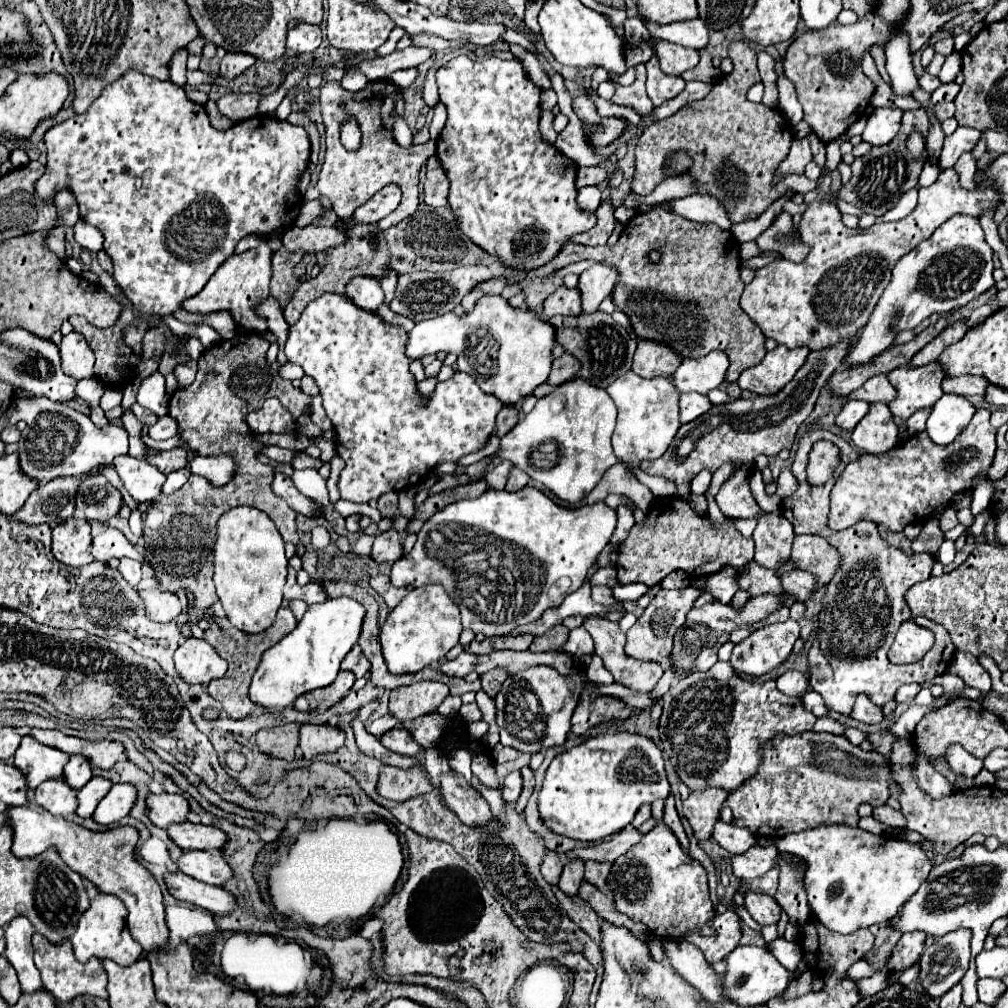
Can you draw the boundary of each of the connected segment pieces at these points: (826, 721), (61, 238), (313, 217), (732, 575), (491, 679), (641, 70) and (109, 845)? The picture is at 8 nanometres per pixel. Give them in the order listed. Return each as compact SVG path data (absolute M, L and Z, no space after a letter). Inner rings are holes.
M822 716L822 718L818 718L816 720L816 724L814 724L814 728L812 728L814 732L830 732L830 734L842 734L846 728L842 726L842 724L838 724L836 720L832 720L832 718L828 718L828 716Z
M56 226L52 232L50 232L50 236L46 238L46 246L50 248L50 250L54 250L54 254L58 256L58 258L66 258L66 252L64 252L64 242L66 242L66 232L64 232L64 226Z
M304 200L304 204L302 204L302 208L300 208L300 214L298 214L298 218L296 218L296 226L298 228L306 228L306 226L310 226L310 224L314 224L318 218L322 218L326 214L326 210L324 210L324 206L320 204L320 200L314 200L314 202L306 202Z
M722 568L716 574L710 574L706 578L706 594L710 594L714 600L720 600L722 604L730 604L730 598L736 594L738 586L738 574L744 568Z
M498 668L498 670L490 670L490 672L486 672L486 674L480 676L480 680L482 680L482 690L484 690L490 698L496 698L496 694L500 692L500 688L502 688L502 684L504 684L506 678L508 678L508 674L502 672L500 668Z
M638 64L636 66L636 80L634 80L634 84L630 84L630 86L616 86L616 94L612 96L612 102L620 104L620 106L630 106L640 116L650 114L654 106L652 106L652 102L650 102L650 98L646 94L644 82L646 82L646 68L644 68L644 64Z
M32 800L24 806L10 806L6 810L6 824L12 828L16 858L36 858L48 848L56 848L60 858L80 876L90 880L100 892L114 894L128 908L128 928L132 938L142 946L142 958L154 950L166 950L168 926L164 922L162 892L152 874L134 860L134 848L138 832L130 826L118 826L106 832L90 832L74 822L62 820L62 816L50 816L44 808L38 808Z

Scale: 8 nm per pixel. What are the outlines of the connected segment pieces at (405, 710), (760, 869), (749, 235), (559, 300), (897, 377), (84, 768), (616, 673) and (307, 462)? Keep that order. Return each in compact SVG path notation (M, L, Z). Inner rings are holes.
M418 682L396 688L390 692L390 714L398 722L414 720L430 710L436 710L448 694L448 688L436 682Z
M754 846L750 852L744 852L742 856L732 856L732 874L740 880L746 878L758 878L770 868L774 868L774 856L778 850L774 846Z
M788 194L788 196L780 198L780 200L776 200L762 216L754 218L754 220L746 220L746 222L740 222L740 224L732 224L730 232L734 234L734 238L736 238L740 244L742 244L742 242L748 242L748 240L756 240L756 236L772 224L774 216L782 210L784 202L790 200L790 198L792 198L792 194Z
M560 286L552 296L548 296L544 300L544 314L548 318L556 316L556 314L578 316L578 312L582 312L582 308L580 308L580 292L578 290L570 290L570 288Z
M938 362L922 368L900 366L898 370L892 370L888 380L896 388L898 396L888 404L890 412L906 420L920 408L932 408L934 402L944 394L940 388L944 376L946 372Z
M70 756L70 760L64 766L64 782L70 788L80 790L90 778L92 778L90 764L86 764L86 760L82 760L82 756Z
M590 616L590 618L586 618L584 628L590 632L590 636L592 636L592 640L594 640L594 652L602 658L604 666L612 672L614 682L624 684L626 688L634 690L636 694L646 694L646 692L650 692L650 690L656 686L656 682L662 678L664 670L662 670L660 664L640 662L640 660L628 658L628 656L624 654L624 642L626 642L626 638L624 638L624 634L622 634L622 630L618 628L616 622L608 622L608 620L604 620L604 618Z
M298 452L298 456L296 456L294 462L292 462L292 468L294 468L294 470L320 468L320 466L322 466L322 460L314 460L314 458L310 458L308 454L304 454L304 452Z

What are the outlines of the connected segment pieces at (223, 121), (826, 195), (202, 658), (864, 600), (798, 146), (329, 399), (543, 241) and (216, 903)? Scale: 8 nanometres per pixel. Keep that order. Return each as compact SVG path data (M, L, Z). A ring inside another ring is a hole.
M208 102L204 108L206 108L206 112L208 112L210 124L212 124L216 130L228 130L228 128L232 126L232 122L230 122L226 116L222 116L222 114L218 112L218 108L216 108L214 102Z
M824 168L824 180L818 180L816 188L818 188L818 196L814 198L814 202L810 202L810 206L806 208L800 220L800 236L802 242L810 246L810 254L800 264L778 258L768 266L756 270L756 278L744 288L742 302L740 302L744 312L762 328L762 334L766 338L774 338L778 344L784 344L788 348L808 346L810 350L820 350L820 348L828 348L830 344L836 344L846 336L856 336L864 328L866 320L870 318L870 312L874 310L884 288L888 286L894 264L904 254L908 254L920 242L928 240L934 234L934 230L942 226L946 220L950 220L952 216L964 214L964 216L980 218L986 210L996 208L1002 202L1002 194L990 186L978 184L976 190L962 188L954 168L948 168L938 174L938 180L932 186L918 188L918 206L904 220L878 222L866 230L852 230L842 224L840 210L830 200L830 170Z
M198 638L184 640L184 644L174 652L174 666L178 676L186 684L210 684L226 674L226 660L220 658L214 648Z
M810 430L800 438L796 458L792 462L792 474L798 480L796 492L782 500L782 516L794 526L794 534L816 534L826 538L840 554L840 566L832 580L826 584L826 592L822 596L822 610L818 614L818 636L808 652L808 668L810 668L810 688L818 692L828 710L850 714L854 700L858 694L866 694L872 704L884 706L894 698L894 692L902 684L922 684L946 672L956 648L944 630L942 624L932 622L928 618L914 618L918 626L930 628L936 634L936 642L932 650L916 664L896 666L888 662L888 650L894 642L894 636L902 622L910 620L910 608L906 608L904 594L918 582L930 578L936 556L932 554L906 554L898 546L882 540L874 522L858 522L848 530L834 532L826 528L828 514L828 496L836 480L842 474L848 462L856 462L860 454L844 442L840 436L826 430ZM818 440L830 440L840 450L840 464L833 477L822 486L810 486L806 480L808 454L812 444Z
M794 140L792 142L792 150L788 154L788 158L782 162L780 172L782 174L802 174L804 166L812 160L812 150L810 150L810 142L808 140Z
M320 296L308 304L302 318L290 326L286 356L290 362L300 364L304 372L316 380L324 400L324 410L334 424L336 452L346 462L338 480L344 500L368 502L392 490L400 492L424 480L438 462L456 462L470 452L478 452L490 440L496 414L502 410L502 402L496 396L484 394L474 378L464 372L454 372L450 380L438 382L432 398L424 406L420 394L416 392L416 382L408 370L408 360L402 352L404 346L404 328L380 320L374 312L354 308L348 296Z
M456 56L438 69L436 81L440 102L447 109L446 124L436 140L436 156L450 180L448 204L458 228L476 246L490 256L498 256L502 266L528 272L554 260L570 236L596 226L596 214L580 210L576 204L574 160L542 140L538 132L540 88L532 84L520 60L500 60L496 56L470 60L468 56Z
M166 872L164 882L176 900L190 902L212 914L226 914L236 908L234 896L230 896L222 886L198 882L182 872Z

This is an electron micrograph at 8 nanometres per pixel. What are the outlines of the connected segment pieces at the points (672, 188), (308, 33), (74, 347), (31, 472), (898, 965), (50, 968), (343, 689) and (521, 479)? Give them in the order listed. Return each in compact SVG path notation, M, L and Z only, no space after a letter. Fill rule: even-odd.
M684 174L680 178L669 178L663 181L648 196L640 196L638 194L628 194L626 198L626 206L628 208L636 208L640 204L654 205L664 202L664 200L674 200L674 198L686 198L698 192L698 182L692 174Z
M300 24L300 28L292 30L288 34L288 48L300 54L310 54L314 52L322 42L322 34L318 26L310 26L310 24Z
M70 332L68 336L62 338L60 358L62 358L62 372L72 376L74 380L94 376L94 352L88 348L82 334Z
M32 398L32 400L16 400L10 406L10 412L14 412L14 422L26 420L26 428L22 430L22 438L18 440L18 456L20 456L20 470L24 476L30 480L36 480L40 484L46 484L54 478L62 476L84 476L92 472L100 464L112 464L114 456L128 454L128 434L120 426L108 424L106 428L96 428L92 420L78 412L72 410L66 404L52 402L46 398ZM42 414L48 414L50 420L54 420L56 430L60 436L64 436L64 448L62 452L44 452L44 430L38 426L38 418Z
M924 932L902 934L902 938L894 946L894 952L892 952L890 960L888 960L888 970L894 974L894 972L902 972L902 970L914 966L922 956L924 942L926 942Z
M34 934L34 938L32 938L32 946L34 946L34 962L36 962L38 970L42 972L44 988L48 992L52 992L56 1000L70 1002L76 996L84 996L84 994L98 996L98 998L108 1000L108 992L106 992L106 972L104 972L100 960L90 960L90 962L82 964L82 962L78 962L74 958L72 944L70 942L60 944L58 948L54 948L54 944L50 944L44 936L38 936L38 934Z
M340 672L338 678L334 680L334 684L330 684L330 688L318 688L318 692L308 692L306 696L300 696L294 702L294 708L300 712L322 714L328 708L332 708L334 704L338 704L348 694L354 680L356 680L356 676L352 672Z
M512 468L510 470L510 474L508 474L508 482L506 482L506 490L508 492L516 492L516 490L520 490L520 488L524 488L526 484L528 484L528 476L522 472L522 470L516 470L516 468Z

